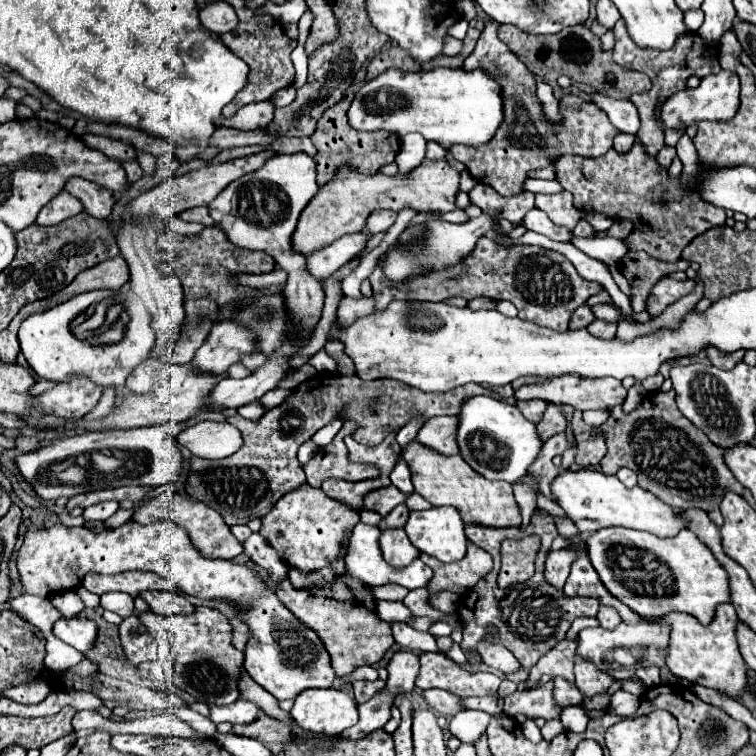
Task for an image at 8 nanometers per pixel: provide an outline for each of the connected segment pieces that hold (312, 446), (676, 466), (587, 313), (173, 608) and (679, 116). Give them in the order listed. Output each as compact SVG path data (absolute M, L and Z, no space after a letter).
M307 440L305 444L301 444L297 458L299 458L301 464L305 464L305 462L309 462L315 456L315 452L317 452L317 444L313 440Z
M653 392L647 394L645 400L639 404L637 410L631 414L619 414L613 410L613 416L601 426L605 430L605 442L607 442L607 456L601 460L601 472L603 474L615 474L619 468L631 468L639 476L639 486L647 488L649 492L657 494L663 502L677 510L689 510L689 508L699 508L709 514L709 518L721 528L721 512L719 504L723 500L725 492L735 492L741 498L745 498L749 504L753 504L751 492L737 482L733 472L727 468L723 460L723 450L715 448L715 444L709 442L709 438L695 428L683 414L677 410L675 404L675 392Z
M585 304L585 306L579 306L579 310L575 310L575 314L571 316L571 320L569 320L569 328L571 328L571 330L587 328L593 320L595 320L595 316L593 316L591 308Z
M155 590L155 592L147 592L141 594L141 598L151 606L153 612L157 614L169 614L169 616L189 616L195 612L195 604L191 604L185 594L175 594L175 592L163 592L163 590Z
M721 70L719 74L701 78L701 84L697 88L677 92L669 100L665 100L659 112L659 120L663 128L677 130L681 126L689 128L691 124L697 124L701 120L711 120L711 122L731 120L737 114L737 110L739 110L739 78L729 70Z

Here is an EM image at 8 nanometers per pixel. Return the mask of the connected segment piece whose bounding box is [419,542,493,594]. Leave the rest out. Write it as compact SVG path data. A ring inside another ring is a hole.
M469 542L467 558L463 558L463 562L445 564L445 562L439 562L437 558L427 558L425 554L421 554L419 558L423 558L423 562L431 566L431 570L435 572L431 582L427 584L429 594L435 594L441 590L449 590L457 594L457 592L469 590L493 568L491 554L475 546L473 542Z

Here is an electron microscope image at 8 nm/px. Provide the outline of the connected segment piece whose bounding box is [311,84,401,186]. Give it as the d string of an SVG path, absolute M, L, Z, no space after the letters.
M363 84L349 86L345 90L341 102L337 102L329 110L325 110L325 114L317 122L317 130L311 136L311 142L317 148L317 154L313 160L317 164L317 184L319 186L325 186L327 182L331 182L335 178L335 172L341 166L349 166L351 170L361 172L361 174L375 174L381 166L395 162L395 156L401 150L401 138L397 134L391 134L391 132L359 132L359 130L349 126L347 110L355 98L355 92L359 92L361 86Z

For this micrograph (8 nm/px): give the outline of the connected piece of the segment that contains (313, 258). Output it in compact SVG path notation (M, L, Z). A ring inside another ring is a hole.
M365 232L347 234L339 240L335 240L331 246L307 256L307 270L311 272L311 276L315 280L323 282L331 274L335 274L343 264L347 264L357 252L361 252L365 242L367 242Z

